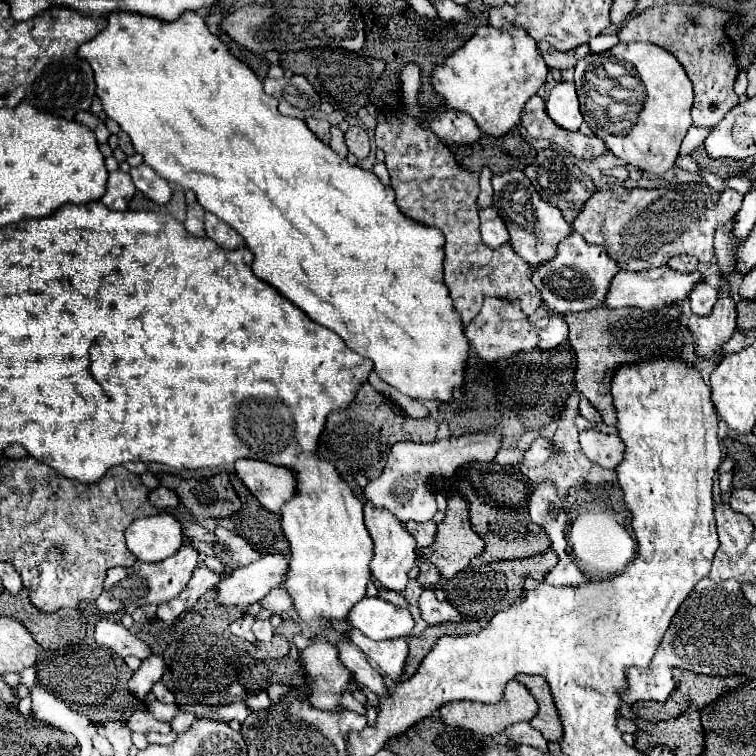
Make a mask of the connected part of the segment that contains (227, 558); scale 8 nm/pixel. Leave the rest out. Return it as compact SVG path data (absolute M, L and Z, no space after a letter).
M216 526L214 534L218 538L218 542L214 544L214 552L216 552L216 558L220 558L220 562L224 562L224 564L246 566L262 556L244 538L228 532L222 526Z

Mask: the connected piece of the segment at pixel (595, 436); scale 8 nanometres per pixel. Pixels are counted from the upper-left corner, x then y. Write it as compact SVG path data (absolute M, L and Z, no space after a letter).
M596 430L580 432L580 444L584 454L602 468L616 468L624 456L624 442L618 434L602 434Z

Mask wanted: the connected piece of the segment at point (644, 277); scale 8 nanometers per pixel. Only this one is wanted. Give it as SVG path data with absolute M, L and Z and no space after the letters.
M660 266L660 268L652 268L652 270L644 270L644 272L620 270L610 284L610 292L604 300L604 306L608 306L608 308L634 306L634 308L642 308L642 310L660 310L664 306L670 306L674 302L688 298L692 288L700 282L704 282L704 274L698 270L696 272L682 272L682 274L668 268L668 266Z

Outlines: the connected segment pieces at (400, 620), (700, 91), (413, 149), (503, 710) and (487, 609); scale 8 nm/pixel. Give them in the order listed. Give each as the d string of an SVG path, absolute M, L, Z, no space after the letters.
M370 596L352 608L348 618L350 624L370 640L394 640L410 636L414 628L414 620L406 608Z
M666 4L652 6L624 22L618 32L620 42L650 42L658 44L678 58L688 78L694 84L692 120L698 128L714 128L728 110L738 104L734 82L738 76L736 52L726 36L726 26L734 14L706 4Z
M380 116L374 140L386 154L384 162L390 172L390 186L396 192L398 208L416 222L440 228L446 236L444 278L462 322L468 324L480 312L482 302L488 296L520 300L522 310L528 316L534 316L542 300L540 290L532 284L530 264L520 258L510 244L492 250L482 242L476 206L478 174L458 166L448 146L414 118Z
M510 680L502 702L498 702L498 704L480 704L480 702L468 702L468 700L466 702L450 702L440 708L440 718L450 726L468 728L468 730L474 730L480 734L494 736L494 734L504 732L504 728L508 728L514 722L532 720L536 716L536 712L538 712L538 704L536 704L534 696L530 694L530 690L524 684L520 684L518 680Z
M552 548L544 550L538 556L522 558L522 560L500 560L500 562L490 562L482 564L480 568L464 568L460 574L454 578L446 580L446 594L448 602L460 612L464 620L490 620L498 610L508 608L516 598L522 594L522 582L526 578L534 578L538 582L544 580L544 576L556 566L556 554Z

